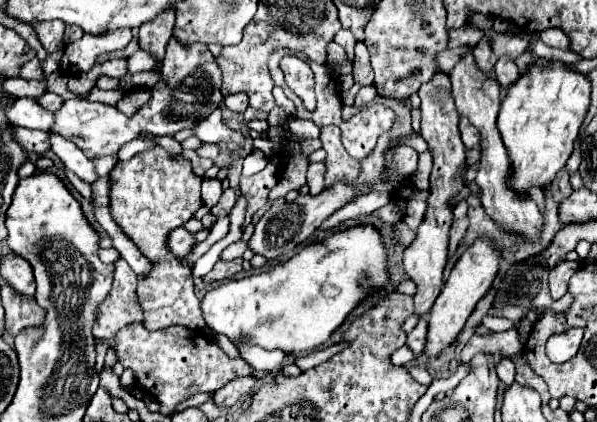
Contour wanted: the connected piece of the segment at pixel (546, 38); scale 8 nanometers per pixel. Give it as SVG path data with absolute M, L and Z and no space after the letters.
M547 28L547 30L539 32L539 40L545 42L547 46L569 50L569 38L565 36L565 32L561 32L561 28Z

